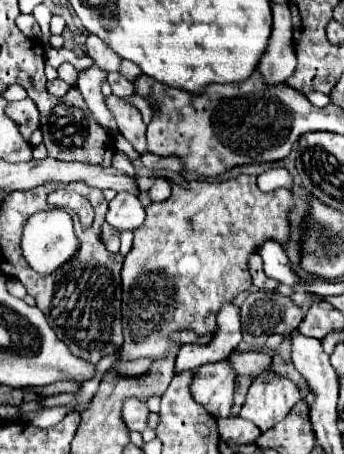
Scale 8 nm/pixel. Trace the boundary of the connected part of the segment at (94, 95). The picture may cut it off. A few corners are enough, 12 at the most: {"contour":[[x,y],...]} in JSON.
{"contour":[[97,65],[79,73],[77,87],[101,127],[115,133],[101,85],[107,73]]}

